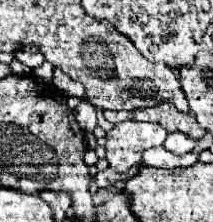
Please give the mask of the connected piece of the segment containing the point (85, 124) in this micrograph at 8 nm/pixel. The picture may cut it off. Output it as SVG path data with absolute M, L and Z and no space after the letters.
M82 102L82 104L74 110L74 114L76 114L76 120L78 120L78 124L80 124L80 128L82 128L84 132L92 132L92 130L98 126L94 106L88 104L88 102Z

